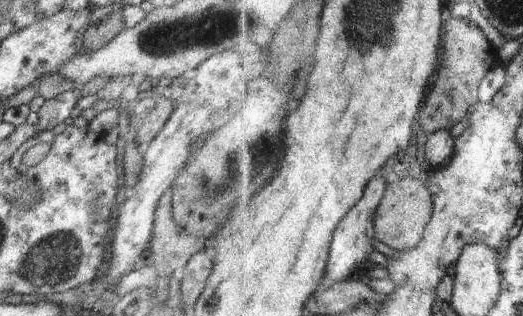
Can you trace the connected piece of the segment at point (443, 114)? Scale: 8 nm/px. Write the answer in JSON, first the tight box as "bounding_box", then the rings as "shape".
{"bounding_box":[421,18,501,134],"shape":[[[470,18],[453,19],[445,26],[441,69],[438,70],[434,88],[421,112],[421,124],[425,132],[435,134],[439,130],[450,130],[465,116],[471,116],[475,107],[480,103],[481,82],[501,62],[497,54],[498,48],[493,41],[494,39],[488,36],[485,29],[473,24]]]}

